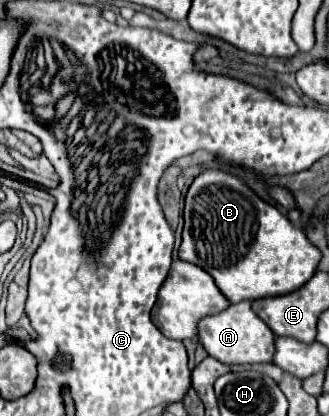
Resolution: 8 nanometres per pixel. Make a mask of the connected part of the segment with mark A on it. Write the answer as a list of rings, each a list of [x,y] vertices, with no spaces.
[[[243,300],[237,304],[229,304],[219,314],[205,316],[197,324],[199,340],[209,356],[217,358],[225,364],[257,364],[257,362],[271,362],[273,360],[273,340],[275,334],[261,322],[255,312],[251,310],[251,302]]]

